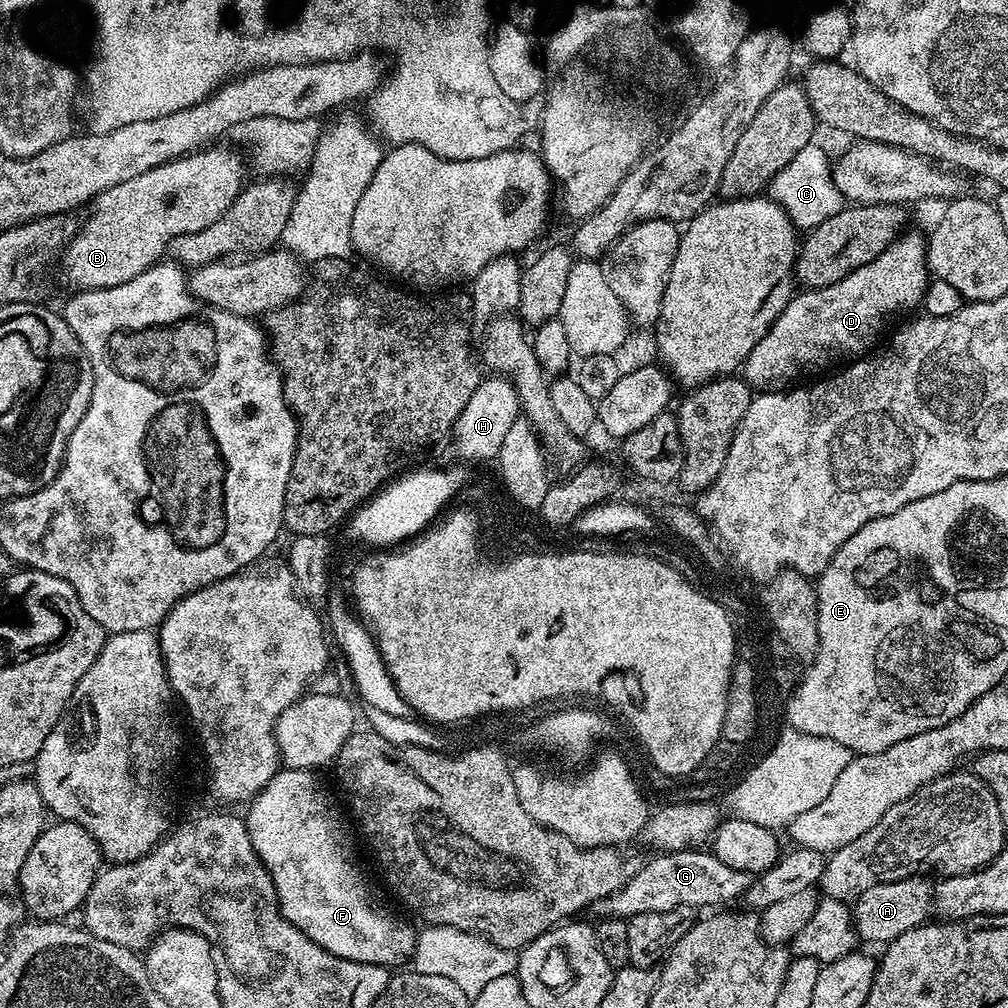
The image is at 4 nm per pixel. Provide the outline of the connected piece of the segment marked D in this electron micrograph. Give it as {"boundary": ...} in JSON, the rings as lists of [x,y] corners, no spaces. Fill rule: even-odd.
{"boundary":[[[911,230],[897,236],[896,241],[886,251],[874,258],[866,266],[846,274],[842,282],[834,282],[834,286],[813,288],[793,295],[792,301],[782,310],[782,314],[770,326],[770,330],[750,350],[742,365],[743,379],[760,392],[782,392],[795,385],[803,372],[816,372],[819,368],[828,368],[831,364],[852,362],[863,357],[864,352],[884,332],[891,316],[899,312],[908,312],[911,308],[919,309],[924,299],[924,291],[928,288],[930,269],[926,263],[926,240]]]}

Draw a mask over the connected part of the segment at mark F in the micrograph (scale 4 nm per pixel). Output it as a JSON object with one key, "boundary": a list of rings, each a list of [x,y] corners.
{"boundary":[[[281,767],[274,778],[247,805],[246,823],[250,842],[266,866],[276,891],[280,914],[306,938],[318,942],[322,950],[338,958],[363,964],[377,964],[389,970],[407,965],[415,954],[417,929],[412,929],[382,897],[376,896],[370,881],[360,869],[360,860],[352,849],[352,836],[344,832],[344,820],[330,793],[324,789],[315,771]]]}

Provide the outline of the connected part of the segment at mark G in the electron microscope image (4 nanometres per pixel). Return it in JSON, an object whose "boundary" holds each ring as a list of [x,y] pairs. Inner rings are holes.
{"boundary":[[[710,850],[666,852],[653,857],[653,860],[641,863],[617,892],[596,901],[594,912],[597,912],[597,917],[627,918],[654,910],[674,910],[674,906],[712,910],[717,906],[731,905],[728,904],[731,900],[740,900],[754,879],[751,872],[739,872],[726,866],[726,862],[718,862],[718,858]]]}

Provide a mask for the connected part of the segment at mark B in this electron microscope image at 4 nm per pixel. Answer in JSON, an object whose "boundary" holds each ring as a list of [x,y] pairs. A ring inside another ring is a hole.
{"boundary":[[[218,146],[190,152],[154,170],[146,170],[146,174],[138,174],[138,178],[130,178],[130,182],[118,182],[118,186],[110,186],[110,190],[102,190],[102,194],[92,199],[88,217],[84,224],[82,220],[82,227],[64,246],[58,260],[59,267],[64,267],[64,280],[72,290],[79,293],[122,286],[122,282],[138,278],[138,274],[157,263],[169,251],[172,240],[214,226],[214,222],[226,214],[245,187],[244,160],[232,148],[214,147]]]}

